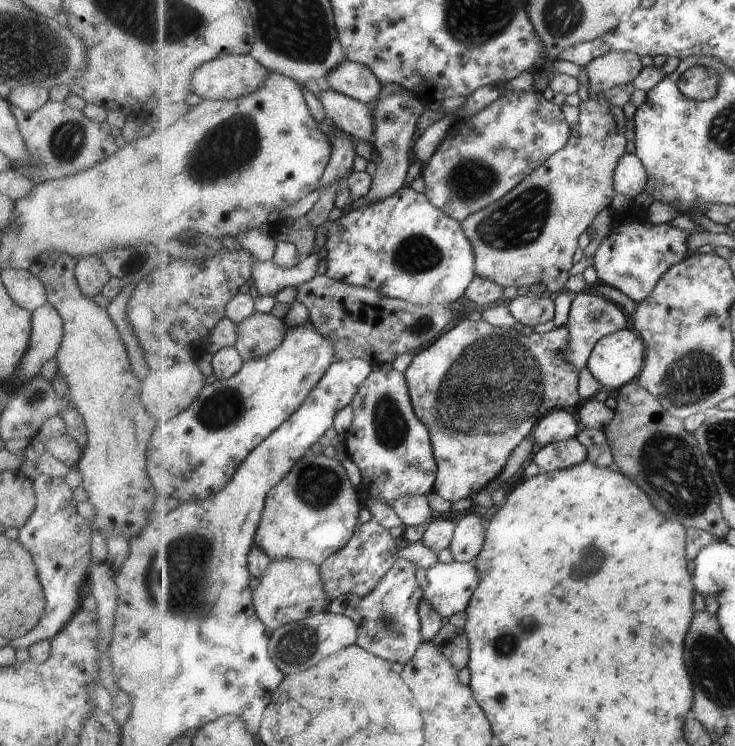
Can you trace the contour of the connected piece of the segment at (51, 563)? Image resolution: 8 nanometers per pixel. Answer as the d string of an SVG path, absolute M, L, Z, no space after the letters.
M39 473L32 480L35 492L35 508L25 524L18 528L17 541L31 555L37 578L45 598L43 616L39 622L20 636L8 642L16 651L26 648L39 640L50 640L70 621L79 606L79 588L87 582L91 559L91 526L87 519L79 515L72 490L63 477L50 477Z

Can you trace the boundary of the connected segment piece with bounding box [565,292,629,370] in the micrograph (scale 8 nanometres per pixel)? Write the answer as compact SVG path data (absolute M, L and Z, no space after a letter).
M589 292L578 293L573 300L570 316L566 327L569 329L571 338L569 338L569 350L565 352L565 360L569 360L581 370L588 366L590 355L601 339L629 326L629 318L619 303Z

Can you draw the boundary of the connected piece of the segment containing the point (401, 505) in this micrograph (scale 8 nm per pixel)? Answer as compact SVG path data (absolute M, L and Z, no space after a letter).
M407 495L390 504L401 517L403 527L429 524L436 516L427 495Z

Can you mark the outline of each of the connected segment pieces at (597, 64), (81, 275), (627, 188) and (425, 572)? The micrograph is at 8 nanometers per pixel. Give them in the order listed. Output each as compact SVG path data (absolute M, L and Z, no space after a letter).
M611 51L585 66L590 81L590 96L631 83L641 70L641 56L635 52Z
M98 255L78 258L74 268L74 276L81 294L87 298L99 294L107 280L111 278L111 274L107 272L107 268L103 266Z
M625 154L617 165L616 192L631 196L634 200L643 199L648 185L648 172L639 155Z
M454 559L448 563L437 563L431 568L417 567L424 600L429 600L441 616L449 619L467 610L473 594L481 584L481 574L475 562Z

